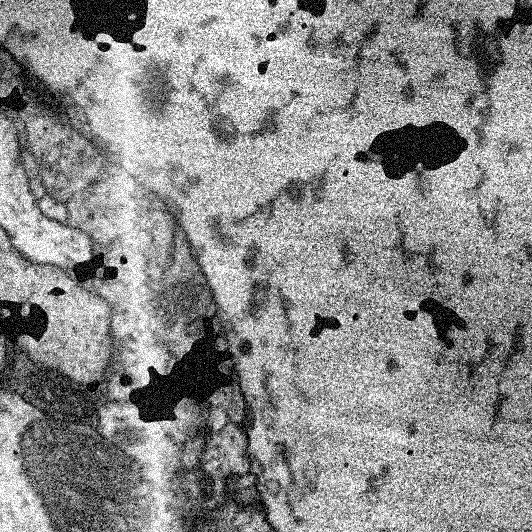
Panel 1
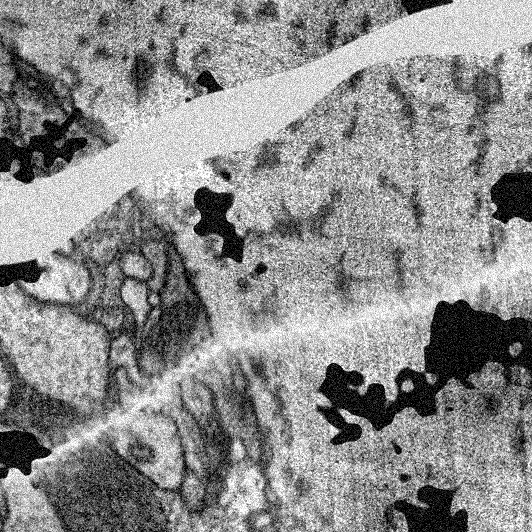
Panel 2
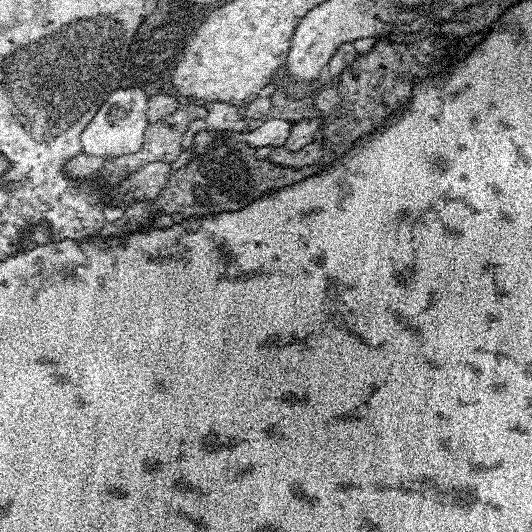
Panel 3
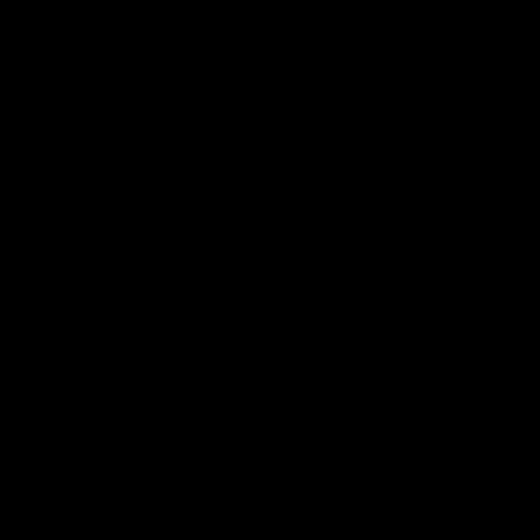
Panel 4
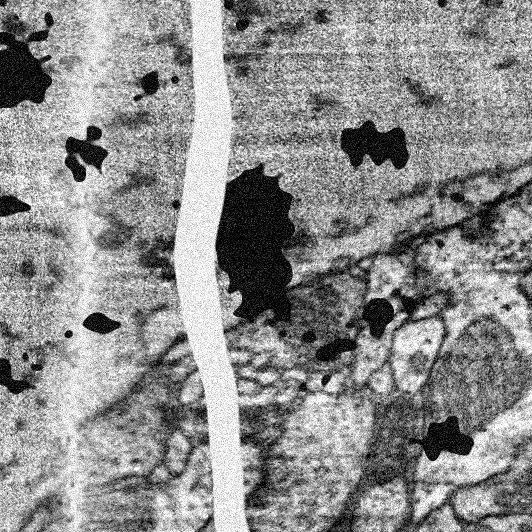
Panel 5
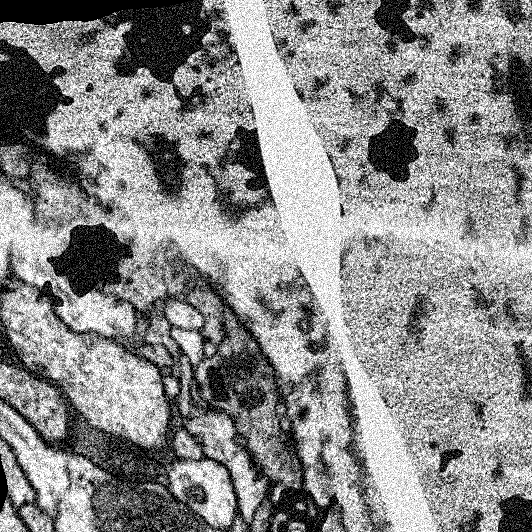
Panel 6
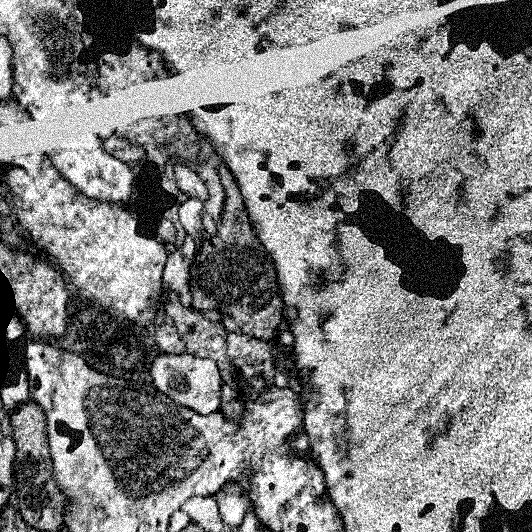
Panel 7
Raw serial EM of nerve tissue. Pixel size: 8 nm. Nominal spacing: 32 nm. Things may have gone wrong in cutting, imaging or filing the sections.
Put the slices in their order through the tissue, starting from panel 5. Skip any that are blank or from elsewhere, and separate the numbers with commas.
5, 7, 3, 2, 1, 6

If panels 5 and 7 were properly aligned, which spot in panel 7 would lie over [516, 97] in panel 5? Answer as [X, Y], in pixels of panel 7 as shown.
[418, 523]

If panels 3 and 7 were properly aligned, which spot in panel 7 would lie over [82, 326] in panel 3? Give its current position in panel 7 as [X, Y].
[391, 404]

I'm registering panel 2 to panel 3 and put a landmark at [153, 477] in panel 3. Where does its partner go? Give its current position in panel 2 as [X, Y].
[500, 401]

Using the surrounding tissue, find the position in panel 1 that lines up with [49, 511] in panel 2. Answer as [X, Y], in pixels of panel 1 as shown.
[32, 496]

